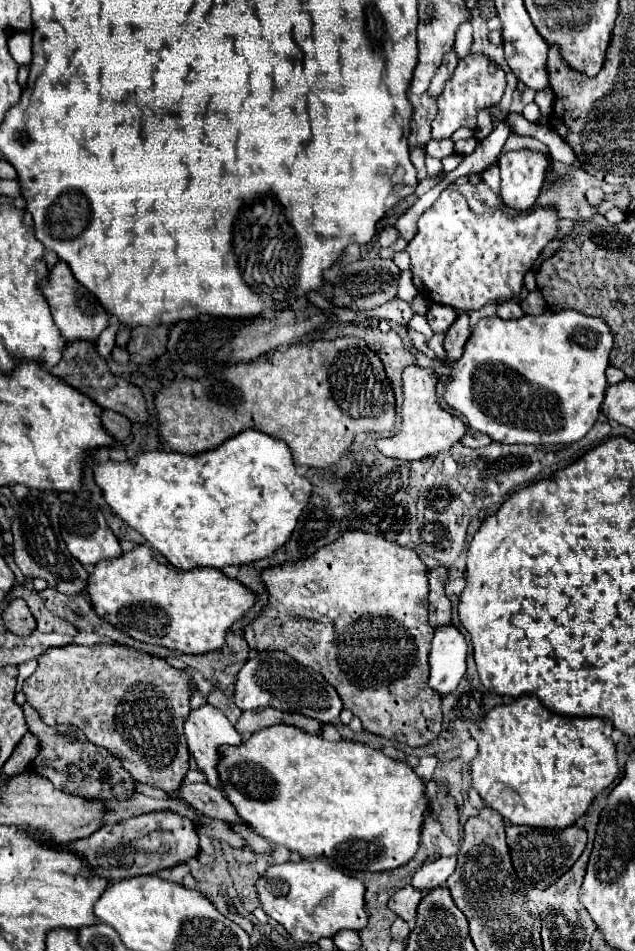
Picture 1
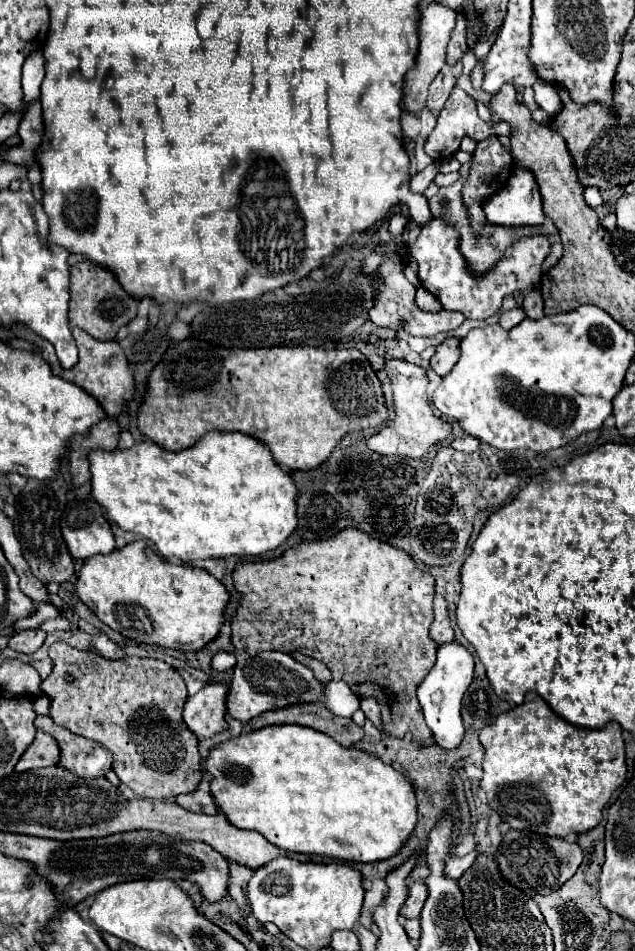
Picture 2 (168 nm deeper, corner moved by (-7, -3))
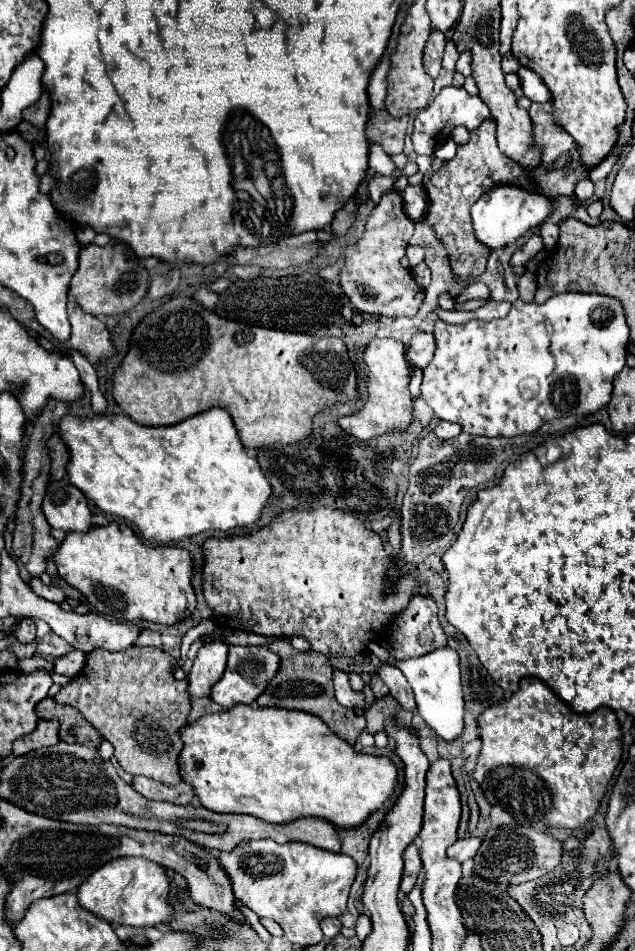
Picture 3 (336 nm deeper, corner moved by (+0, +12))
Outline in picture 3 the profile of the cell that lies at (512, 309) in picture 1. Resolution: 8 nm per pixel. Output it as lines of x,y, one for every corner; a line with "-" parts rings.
489,300
485,306
473,310
473,312
467,312
469,318
479,318
479,320
495,320
495,318
503,318
509,314
509,308
511,304
509,302
495,302
495,300

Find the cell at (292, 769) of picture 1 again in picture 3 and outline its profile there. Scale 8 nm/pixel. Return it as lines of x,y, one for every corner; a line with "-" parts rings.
235,704
235,708
205,714
193,724
183,726
181,740
183,750
177,760
179,776
193,786
201,806
211,812
251,814
273,824
319,816
337,828
353,828
363,824
373,810
381,808
397,784
397,770
389,758
355,752
345,740
335,736
323,720
299,710

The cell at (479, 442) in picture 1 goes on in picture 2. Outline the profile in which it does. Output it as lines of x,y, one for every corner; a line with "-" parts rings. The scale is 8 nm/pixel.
462,435
462,437
456,437
456,439
452,441
452,447
458,449
458,451
472,453
472,451
476,451
476,449
480,447
480,441
474,439
474,437
470,437
470,435

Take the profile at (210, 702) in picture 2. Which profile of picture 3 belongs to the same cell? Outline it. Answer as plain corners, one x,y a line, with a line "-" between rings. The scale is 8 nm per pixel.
207,642
199,648
199,654
193,662
189,674
189,688
191,696
209,696
215,682
221,680
225,672
229,646
225,642

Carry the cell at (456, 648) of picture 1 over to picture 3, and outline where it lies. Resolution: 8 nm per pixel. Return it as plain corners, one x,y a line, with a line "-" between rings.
439,648
431,654
411,658
411,660
391,660
391,666
397,666
409,680
415,692
415,700
419,706
419,714
433,728
437,736
451,742
463,734
463,688
459,674
459,656
451,648

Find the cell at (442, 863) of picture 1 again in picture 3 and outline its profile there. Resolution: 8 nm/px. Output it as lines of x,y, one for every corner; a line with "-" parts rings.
469,836
469,838
463,838
463,840
457,840
455,844
451,844
447,848
447,856
449,858
455,858
459,862
465,862
469,858
473,858
477,854
481,846
481,838
475,838
475,836

